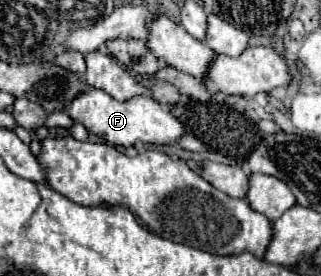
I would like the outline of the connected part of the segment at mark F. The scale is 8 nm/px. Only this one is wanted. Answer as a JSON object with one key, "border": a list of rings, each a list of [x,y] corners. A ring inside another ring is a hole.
{"border":[[[88,87],[86,91],[82,91],[82,95],[78,95],[78,99],[74,99],[74,103],[70,103],[70,107],[66,107],[66,113],[74,121],[82,123],[90,133],[102,137],[106,143],[116,147],[130,147],[136,141],[166,145],[166,143],[174,143],[184,135],[182,123],[148,95],[140,95],[128,101],[116,101],[106,91]]]}

